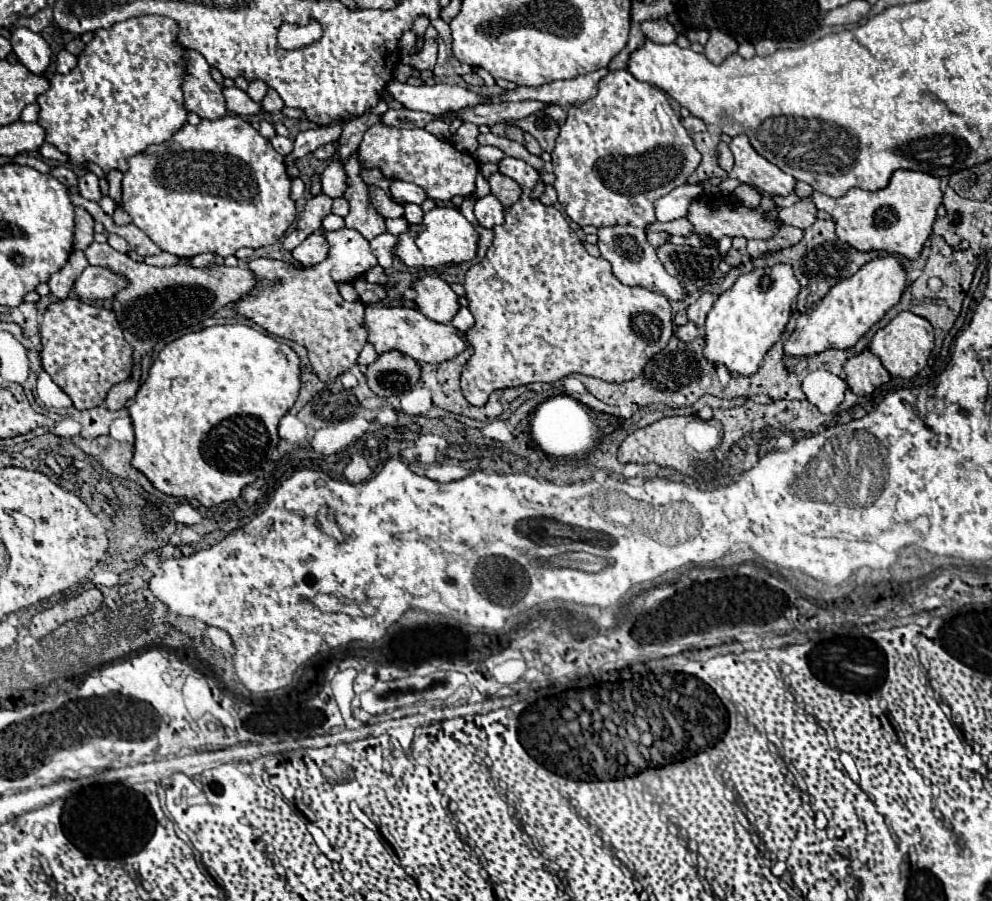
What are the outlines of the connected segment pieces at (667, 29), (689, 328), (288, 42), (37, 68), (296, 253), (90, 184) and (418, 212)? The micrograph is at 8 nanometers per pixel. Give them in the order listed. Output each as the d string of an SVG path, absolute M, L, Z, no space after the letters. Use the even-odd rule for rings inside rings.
M662 18L662 20L646 20L640 24L646 38L650 38L652 42L658 42L658 44L670 44L676 40L676 30L672 28L672 24Z
M688 322L688 324L684 324L684 326L678 328L676 336L680 340L684 340L684 342L690 342L690 340L694 340L698 336L698 326L694 326L694 322Z
M312 22L308 26L292 26L284 24L278 32L278 44L285 50L295 50L306 48L322 38L322 28L318 22Z
M16 28L12 32L10 42L12 42L12 48L14 48L18 60L30 72L42 74L48 68L52 52L50 52L48 42L40 34L36 34L36 32L28 30L28 28Z
M322 232L310 234L300 246L292 250L294 260L298 260L302 266L316 266L322 260L326 260L326 254L330 250L330 244L326 242Z
M86 172L80 180L78 180L78 190L86 200L94 200L98 202L102 198L100 188L98 188L98 176L92 172Z
M406 204L404 206L404 218L410 222L410 224L418 224L418 222L422 222L422 218L424 218L424 212L422 212L422 208L418 206L418 204Z

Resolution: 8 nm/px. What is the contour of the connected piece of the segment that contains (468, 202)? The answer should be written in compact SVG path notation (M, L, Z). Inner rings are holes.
M472 194L472 196L466 196L464 202L462 202L462 206L460 206L460 212L462 212L462 214L466 216L466 220L472 222L472 224L476 224L476 218L474 218L474 202L476 202L476 196Z

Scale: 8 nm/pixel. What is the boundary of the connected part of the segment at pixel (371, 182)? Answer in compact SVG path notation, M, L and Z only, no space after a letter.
M360 168L360 178L366 186L382 188L390 196L390 184L394 182L394 178L384 176L384 172L380 168Z

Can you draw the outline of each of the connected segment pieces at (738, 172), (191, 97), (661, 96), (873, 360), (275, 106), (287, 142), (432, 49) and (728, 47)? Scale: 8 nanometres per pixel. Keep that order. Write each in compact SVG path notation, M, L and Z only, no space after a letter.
M746 134L734 136L730 142L730 150L736 160L734 170L730 172L732 178L738 178L744 184L752 184L766 194L788 196L790 192L794 192L796 180L784 174L778 166L770 164L766 158L762 158L750 146L750 138L746 138Z
M196 50L186 52L188 72L182 84L186 108L196 112L200 118L218 120L226 116L226 100L222 96L222 88L210 76L210 64Z
M616 70L608 72L606 78L598 82L598 94L594 98L586 100L580 108L568 108L568 118L560 128L556 148L552 152L552 164L558 202L576 224L592 224L596 228L632 224L646 228L656 222L654 198L686 184L700 164L700 152L694 148L680 116L674 114L664 90L638 82L628 70Z
M864 350L862 354L846 360L844 374L850 390L858 396L872 394L874 388L890 382L888 370L882 366L880 358L874 356L870 350Z
M268 90L268 94L264 96L264 100L262 100L262 108L266 110L266 112L270 112L270 114L278 114L282 108L284 108L284 102L282 102L282 98L276 94L276 90Z
M274 136L270 142L272 142L274 150L276 150L276 152L280 152L282 156L286 156L286 154L290 154L290 152L292 152L292 140L290 140L290 138L284 138L284 136Z
M428 26L426 30L426 36L424 36L424 46L420 52L416 54L408 54L408 56L402 56L402 64L408 64L416 70L434 70L436 66L436 56L438 56L438 46L436 46L436 38L438 38L438 32L434 26Z
M712 30L710 40L706 42L704 48L706 48L704 54L712 64L722 64L730 54L734 54L738 50L738 44L728 34L724 34L720 30Z

